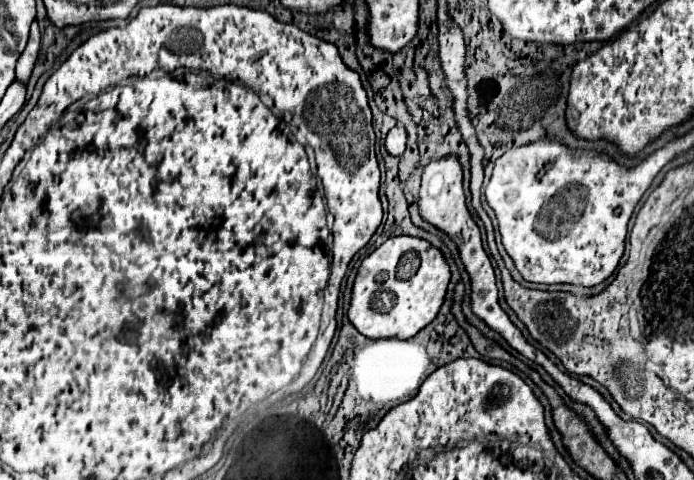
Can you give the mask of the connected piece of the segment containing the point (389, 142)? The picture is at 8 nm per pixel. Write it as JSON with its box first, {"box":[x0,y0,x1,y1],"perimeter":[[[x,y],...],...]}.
{"box":[384,125,406,157],"perimeter":[[[396,125],[394,129],[390,129],[390,133],[386,135],[386,141],[384,141],[384,147],[390,155],[400,157],[406,149],[406,129],[402,125]]]}

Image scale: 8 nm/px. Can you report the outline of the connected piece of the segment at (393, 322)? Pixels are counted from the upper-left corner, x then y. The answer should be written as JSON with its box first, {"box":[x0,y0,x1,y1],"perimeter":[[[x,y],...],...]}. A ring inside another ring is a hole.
{"box":[348,237,450,339],"perimeter":[[[390,237],[370,253],[354,279],[348,319],[368,339],[410,339],[440,311],[450,283],[450,269],[442,253],[418,237]]]}

